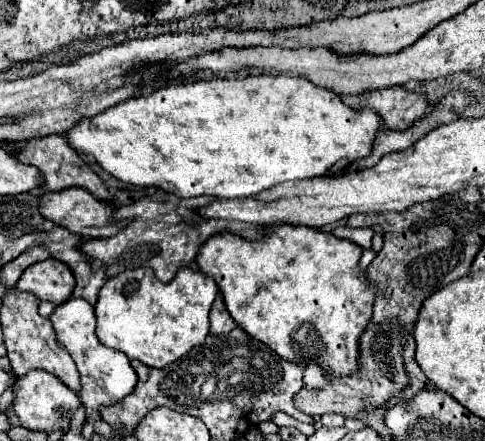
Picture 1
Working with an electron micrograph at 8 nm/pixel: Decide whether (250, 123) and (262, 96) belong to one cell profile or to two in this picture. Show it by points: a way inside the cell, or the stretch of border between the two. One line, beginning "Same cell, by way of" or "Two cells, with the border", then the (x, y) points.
Same cell, by way of (253, 110)

